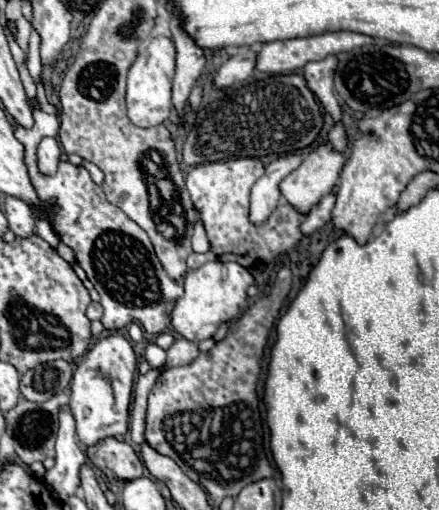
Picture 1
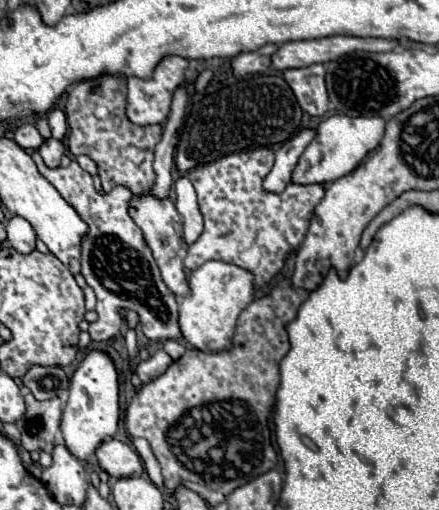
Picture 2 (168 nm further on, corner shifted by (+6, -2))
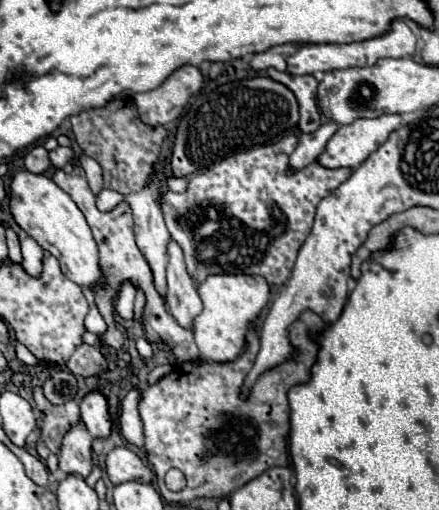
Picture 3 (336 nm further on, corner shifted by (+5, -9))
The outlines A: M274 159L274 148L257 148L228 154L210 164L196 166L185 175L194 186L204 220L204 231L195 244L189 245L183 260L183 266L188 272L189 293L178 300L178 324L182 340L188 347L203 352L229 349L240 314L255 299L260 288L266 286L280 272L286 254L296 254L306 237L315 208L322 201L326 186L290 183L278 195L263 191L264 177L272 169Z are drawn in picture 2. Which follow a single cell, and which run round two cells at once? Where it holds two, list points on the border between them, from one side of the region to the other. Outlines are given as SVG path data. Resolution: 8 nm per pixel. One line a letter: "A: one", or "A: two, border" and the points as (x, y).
A: two, border (188, 272), (208, 260), (234, 263), (252, 274), (252, 286), (256, 293)

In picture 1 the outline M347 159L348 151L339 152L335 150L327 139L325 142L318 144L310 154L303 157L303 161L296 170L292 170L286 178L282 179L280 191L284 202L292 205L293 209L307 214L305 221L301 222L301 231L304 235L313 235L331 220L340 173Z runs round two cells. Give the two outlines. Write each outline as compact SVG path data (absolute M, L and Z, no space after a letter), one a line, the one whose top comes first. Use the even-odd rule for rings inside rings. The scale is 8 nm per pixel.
M329 139L318 144L310 154L303 157L303 161L296 170L292 170L286 178L282 179L280 191L284 202L289 203L293 209L299 210L303 214L309 213L325 194L332 193L334 187L337 187L341 170L343 170L347 159L348 151L335 150Z
M334 187L333 192L325 194L320 202L311 208L307 213L307 218L301 222L301 231L304 235L309 236L322 229L329 220L331 220L331 212L334 208L336 200L337 187Z

